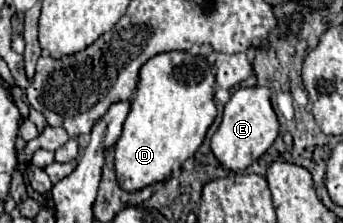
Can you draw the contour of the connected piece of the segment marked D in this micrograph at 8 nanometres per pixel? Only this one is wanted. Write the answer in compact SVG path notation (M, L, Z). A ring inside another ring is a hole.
M162 52L140 68L136 96L130 102L130 114L114 146L114 166L118 184L126 192L164 182L172 172L194 156L200 148L218 110L214 104L216 68L190 52Z

